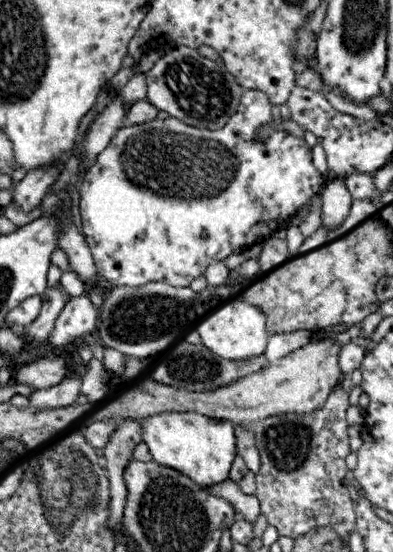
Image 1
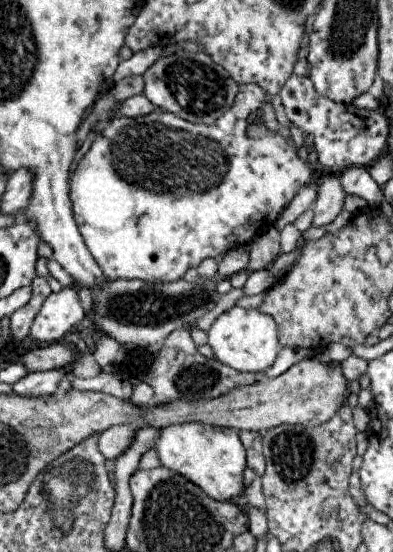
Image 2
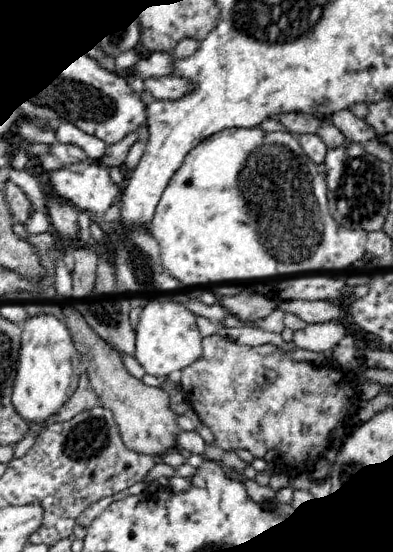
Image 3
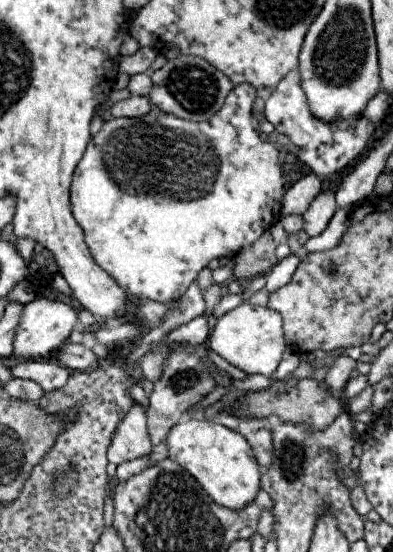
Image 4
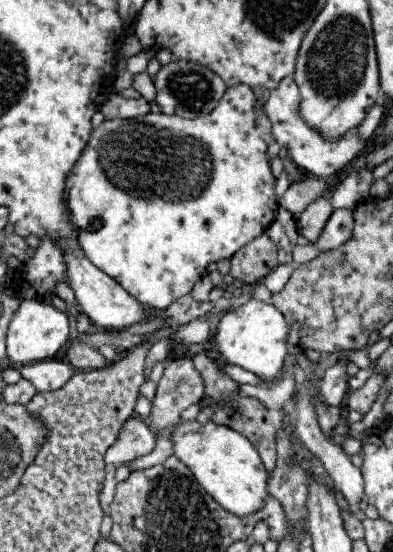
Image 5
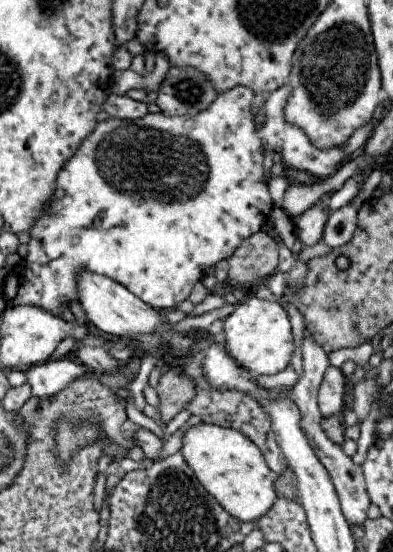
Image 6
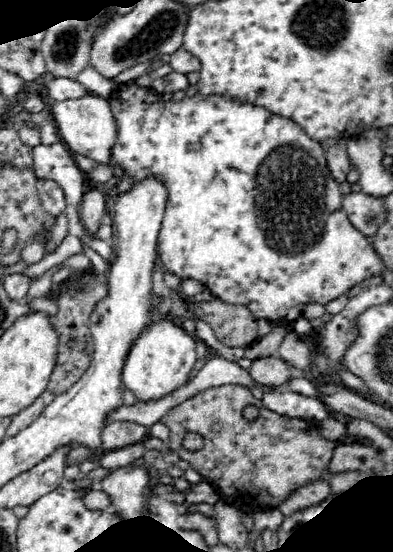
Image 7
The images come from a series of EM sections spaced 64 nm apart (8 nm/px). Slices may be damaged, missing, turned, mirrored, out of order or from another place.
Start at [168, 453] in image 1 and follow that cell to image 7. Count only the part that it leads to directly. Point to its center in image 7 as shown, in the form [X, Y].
[18, 367]

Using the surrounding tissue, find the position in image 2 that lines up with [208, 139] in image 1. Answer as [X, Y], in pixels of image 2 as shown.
[204, 134]

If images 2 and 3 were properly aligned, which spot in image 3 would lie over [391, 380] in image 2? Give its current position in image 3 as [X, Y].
[203, 488]

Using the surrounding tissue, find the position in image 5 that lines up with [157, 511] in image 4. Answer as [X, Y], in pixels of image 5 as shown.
[157, 511]

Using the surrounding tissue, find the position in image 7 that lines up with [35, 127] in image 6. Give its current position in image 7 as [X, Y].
[296, 80]

